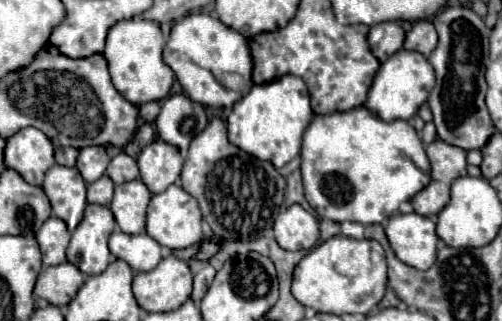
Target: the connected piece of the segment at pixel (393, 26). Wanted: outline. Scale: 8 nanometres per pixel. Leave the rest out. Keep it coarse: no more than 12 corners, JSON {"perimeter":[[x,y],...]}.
{"perimeter":[[399,22],[371,26],[367,40],[383,62],[401,50],[405,32]]}

